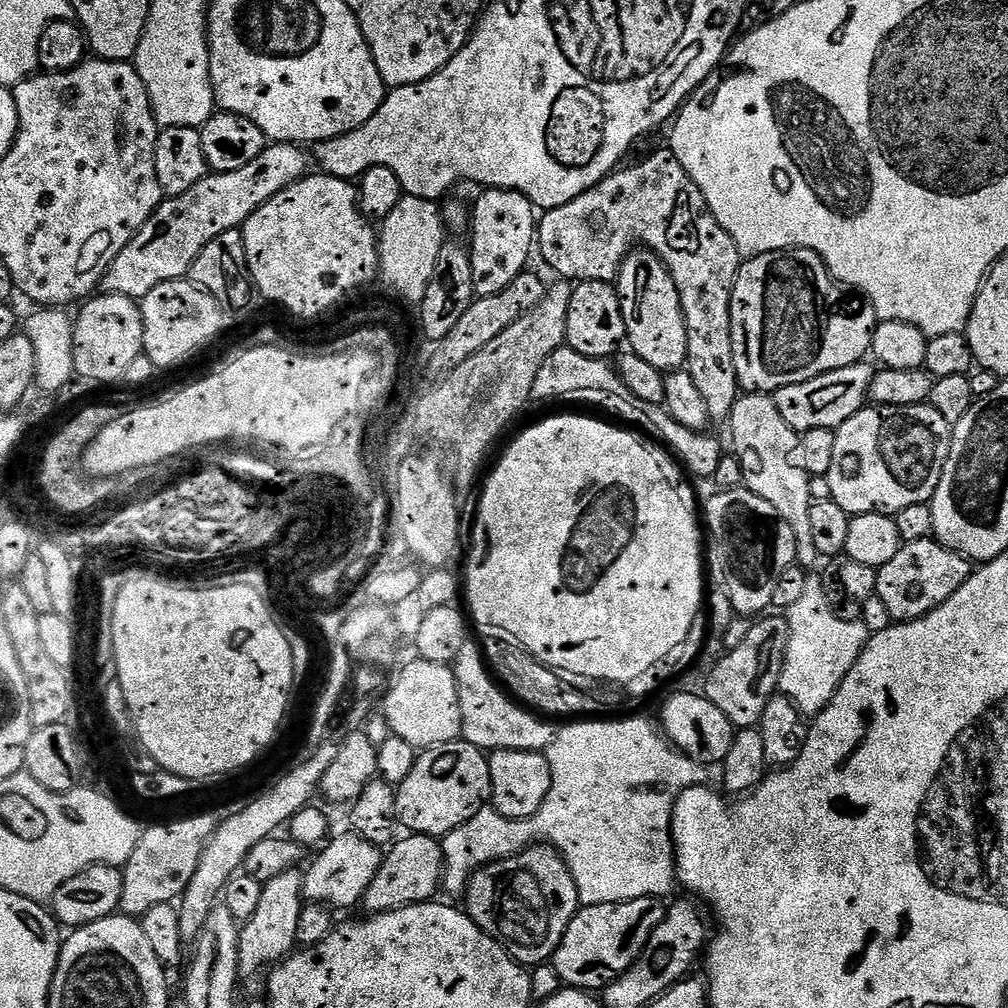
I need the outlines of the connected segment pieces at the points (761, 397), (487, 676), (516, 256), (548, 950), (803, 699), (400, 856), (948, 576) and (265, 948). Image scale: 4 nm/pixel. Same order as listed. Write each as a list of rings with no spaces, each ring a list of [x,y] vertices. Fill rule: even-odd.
[[[745,393],[737,397],[735,406],[732,407],[728,419],[728,426],[734,442],[734,454],[740,458],[740,465],[743,466],[745,487],[748,487],[754,494],[765,498],[770,502],[782,519],[789,523],[794,533],[796,544],[796,563],[805,570],[812,570],[817,562],[821,561],[820,551],[814,545],[814,537],[811,532],[811,521],[809,506],[813,504],[813,498],[809,494],[809,474],[800,465],[800,436],[793,431],[791,426],[780,414],[775,399],[767,393]]]
[[[475,643],[464,644],[462,650],[458,650],[458,658],[454,661],[460,713],[464,727],[463,739],[469,740],[474,746],[485,749],[489,753],[498,750],[544,752],[556,736],[557,725],[543,724],[540,721],[543,719],[539,715],[533,714],[527,707],[517,703],[494,679],[481,645]]]
[[[490,188],[481,191],[476,205],[470,208],[470,251],[472,254],[472,273],[474,274],[474,290],[477,296],[498,294],[518,278],[529,267],[528,259],[534,256],[534,245],[538,240],[538,212],[520,192],[512,192],[508,188]]]
[[[547,842],[534,844],[531,848],[523,848],[518,854],[507,856],[505,860],[495,860],[492,864],[485,864],[468,881],[467,900],[466,911],[469,918],[487,936],[498,941],[519,964],[525,966],[551,961],[558,942],[562,942],[562,934],[566,926],[570,926],[574,914],[582,907],[578,886],[574,882],[572,871],[568,869],[568,863]]]
[[[809,586],[799,602],[786,609],[788,652],[780,675],[779,691],[805,718],[815,718],[834,698],[840,684],[850,674],[854,662],[868,644],[870,629],[863,619],[843,620],[834,614],[823,587]]]
[[[404,834],[383,853],[378,874],[366,890],[362,901],[368,914],[389,912],[411,904],[427,904],[442,888],[444,879],[444,850],[441,841],[434,836]]]
[[[935,538],[901,543],[898,554],[880,567],[876,574],[875,599],[896,622],[917,620],[930,614],[950,599],[974,571],[973,565],[959,552],[950,550]]]
[[[293,870],[278,874],[278,878],[270,878],[262,890],[262,898],[258,901],[258,910],[249,920],[243,921],[238,942],[238,962],[240,963],[239,979],[242,988],[250,995],[256,996],[265,991],[266,970],[280,963],[297,947],[298,914],[304,908],[304,872]]]

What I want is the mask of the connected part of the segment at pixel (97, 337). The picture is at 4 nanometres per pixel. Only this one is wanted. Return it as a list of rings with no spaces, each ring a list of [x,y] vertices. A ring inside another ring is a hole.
[[[96,294],[83,305],[84,309],[74,320],[74,366],[76,376],[84,380],[97,380],[100,384],[108,384],[111,380],[123,381],[126,366],[134,362],[144,351],[144,323],[137,301],[128,296],[118,294]]]

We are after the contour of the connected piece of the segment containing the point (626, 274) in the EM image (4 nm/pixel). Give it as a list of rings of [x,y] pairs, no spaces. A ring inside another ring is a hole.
[[[644,246],[633,248],[621,264],[619,261],[620,277],[614,280],[628,331],[627,347],[665,374],[683,369],[688,363],[688,323],[684,321],[678,286],[674,286],[670,270],[655,252]]]

